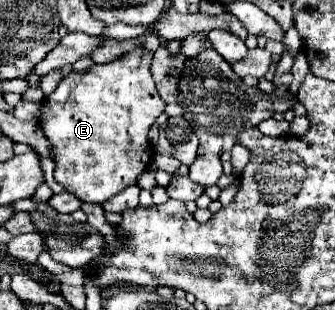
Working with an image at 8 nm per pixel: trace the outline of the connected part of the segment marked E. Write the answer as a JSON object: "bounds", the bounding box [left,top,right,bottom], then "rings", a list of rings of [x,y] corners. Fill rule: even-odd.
{"bounds":[39,46,165,204],"rings":[[[137,46],[115,62],[93,64],[85,72],[71,72],[61,80],[55,94],[41,102],[39,124],[45,130],[45,136],[53,142],[55,180],[69,188],[69,192],[81,202],[103,204],[113,194],[135,184],[137,176],[149,166],[151,148],[147,132],[155,124],[157,116],[165,112],[165,102],[159,98],[151,78],[151,60],[153,52],[145,46]]]}

